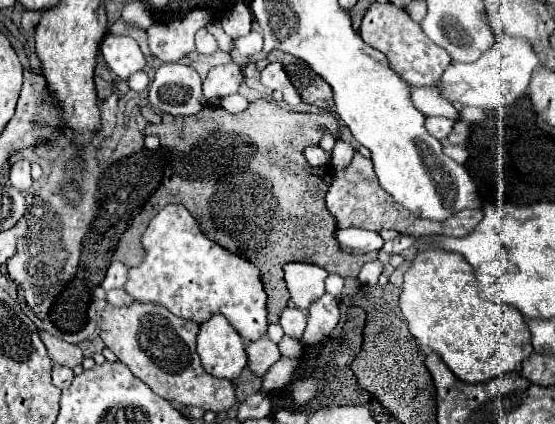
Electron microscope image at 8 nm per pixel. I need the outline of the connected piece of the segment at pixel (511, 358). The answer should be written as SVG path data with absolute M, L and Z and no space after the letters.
M439 249L417 253L405 273L399 307L411 335L439 353L453 375L465 383L483 383L519 371L521 361L533 353L525 317L507 304L497 305L489 300L463 255Z

